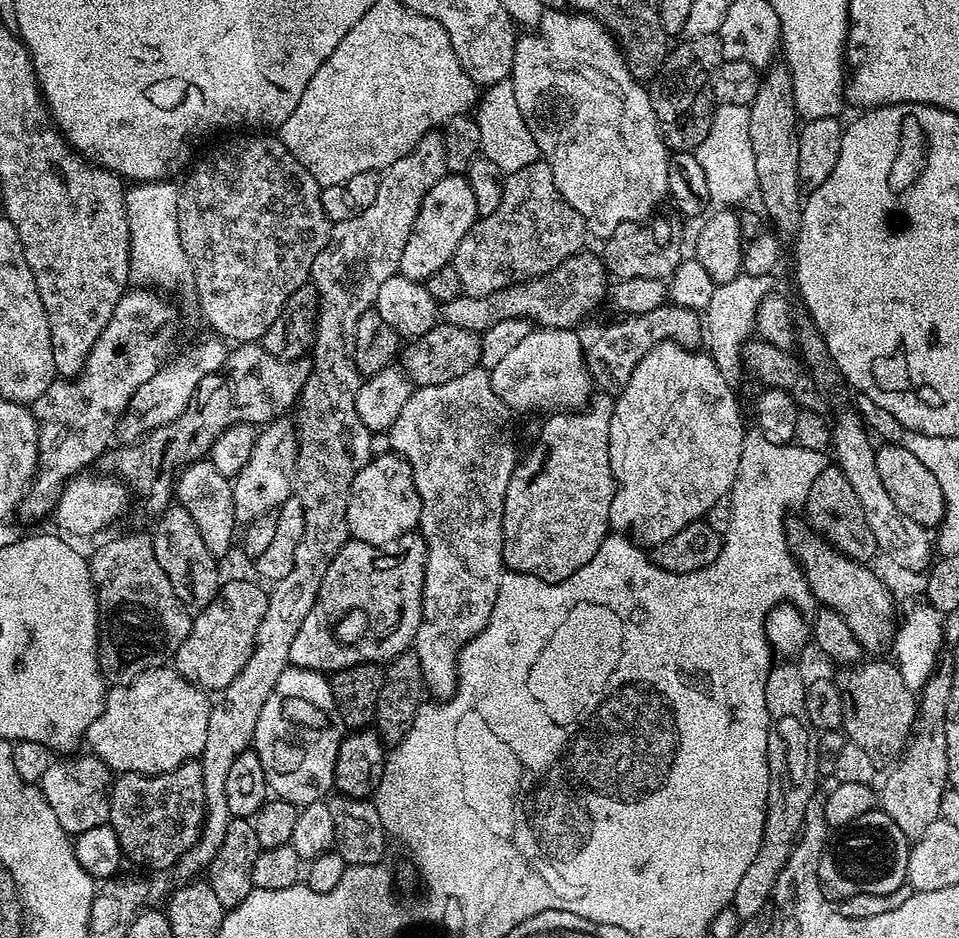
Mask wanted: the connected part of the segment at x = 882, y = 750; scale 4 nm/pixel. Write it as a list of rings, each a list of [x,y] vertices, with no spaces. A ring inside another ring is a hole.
[[[865,659],[845,667],[838,683],[844,699],[842,731],[851,743],[862,746],[878,766],[888,766],[904,755],[910,733],[918,719],[918,696],[902,682],[902,674],[891,659]]]

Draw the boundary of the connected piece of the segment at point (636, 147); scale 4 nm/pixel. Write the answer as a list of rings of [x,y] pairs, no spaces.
[[[548,10],[529,32],[532,32],[529,36],[521,35],[516,41],[510,79],[518,110],[530,134],[534,134],[542,159],[554,174],[554,186],[582,214],[584,227],[591,235],[593,232],[607,238],[614,234],[619,223],[647,221],[653,215],[651,212],[669,199],[666,170],[670,155],[647,87],[632,75],[615,36],[595,15]]]

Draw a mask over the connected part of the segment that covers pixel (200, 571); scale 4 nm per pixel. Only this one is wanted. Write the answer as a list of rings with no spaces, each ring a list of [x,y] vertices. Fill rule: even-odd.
[[[173,503],[155,517],[156,529],[151,529],[154,558],[158,558],[158,566],[166,570],[166,578],[170,578],[170,586],[174,594],[189,609],[199,610],[207,606],[217,594],[222,583],[220,572],[216,569],[217,557],[206,550],[206,542],[202,542],[202,534],[198,534],[198,526],[194,526],[194,518],[181,504]]]

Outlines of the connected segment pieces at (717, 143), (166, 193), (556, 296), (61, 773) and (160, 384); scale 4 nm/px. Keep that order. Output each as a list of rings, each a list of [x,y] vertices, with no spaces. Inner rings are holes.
[[[719,104],[712,115],[711,128],[696,149],[698,162],[705,171],[710,196],[715,205],[736,206],[757,193],[754,150],[750,143],[749,107]]]
[[[163,180],[133,183],[124,193],[126,222],[130,226],[128,274],[133,281],[137,280],[137,285],[165,290],[178,283],[184,271],[189,271],[188,256],[182,250],[182,238],[178,234],[179,197],[179,187]]]
[[[589,250],[575,252],[566,262],[554,270],[522,284],[512,284],[509,288],[494,290],[485,296],[459,296],[451,302],[439,305],[438,316],[443,323],[458,326],[461,330],[483,333],[497,322],[506,318],[527,320],[540,328],[575,329],[600,303],[605,303],[610,292],[610,275],[604,261]]]
[[[68,754],[53,759],[38,785],[50,810],[54,810],[54,818],[58,818],[58,826],[62,826],[62,830],[72,838],[82,835],[86,830],[107,825],[114,779],[114,773],[106,766],[106,762],[91,754],[80,755]]]
[[[215,334],[209,337],[209,340],[200,341],[180,357],[163,363],[154,374],[154,378],[142,382],[142,386],[134,390],[130,406],[126,406],[122,418],[116,424],[116,436],[121,445],[135,444],[136,441],[150,435],[158,426],[174,422],[174,418],[178,418],[178,414],[182,414],[190,406],[196,387],[202,382],[202,378],[206,378],[224,365],[224,360],[229,354],[225,341]]]

